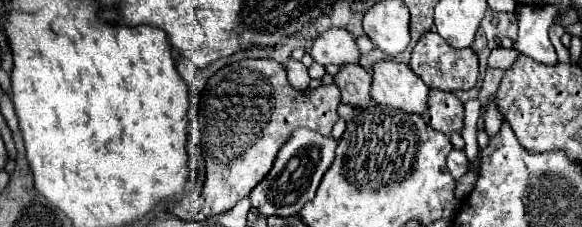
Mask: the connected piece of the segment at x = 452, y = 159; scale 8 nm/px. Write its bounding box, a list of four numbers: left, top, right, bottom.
[446,149,468,179]

